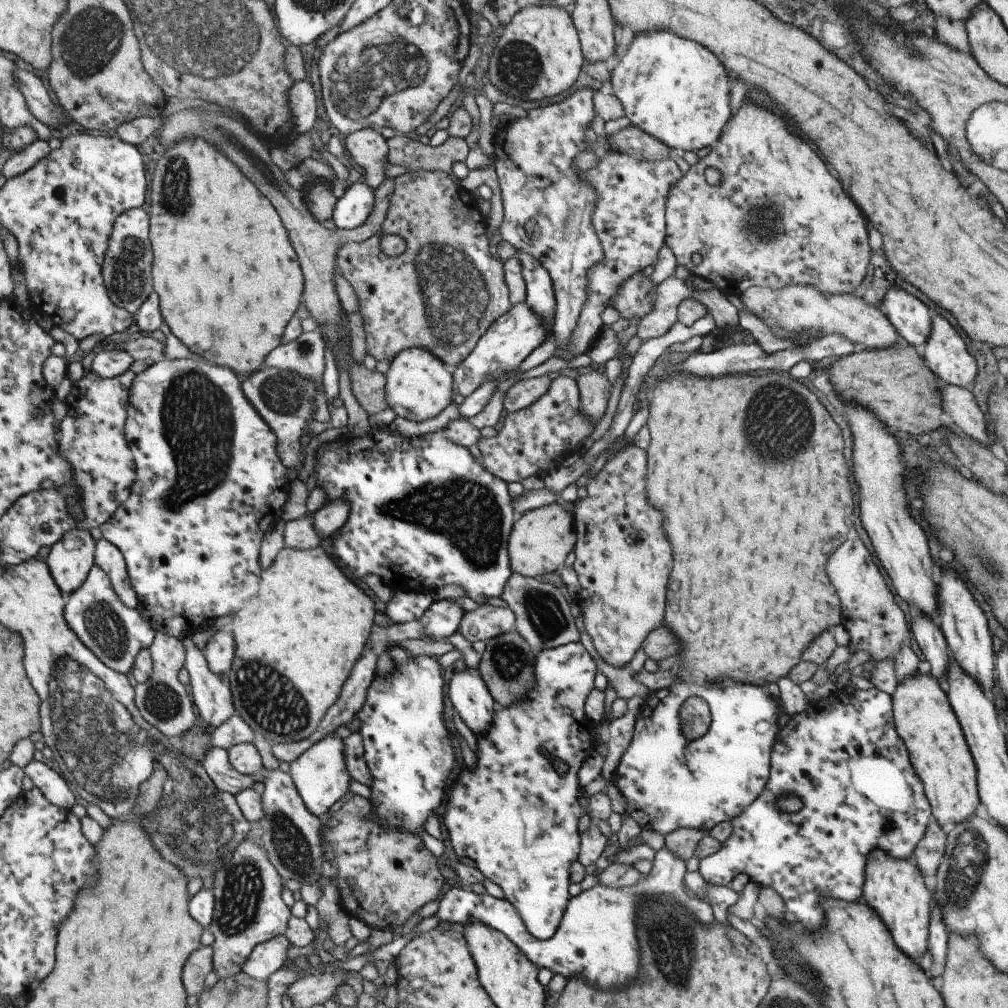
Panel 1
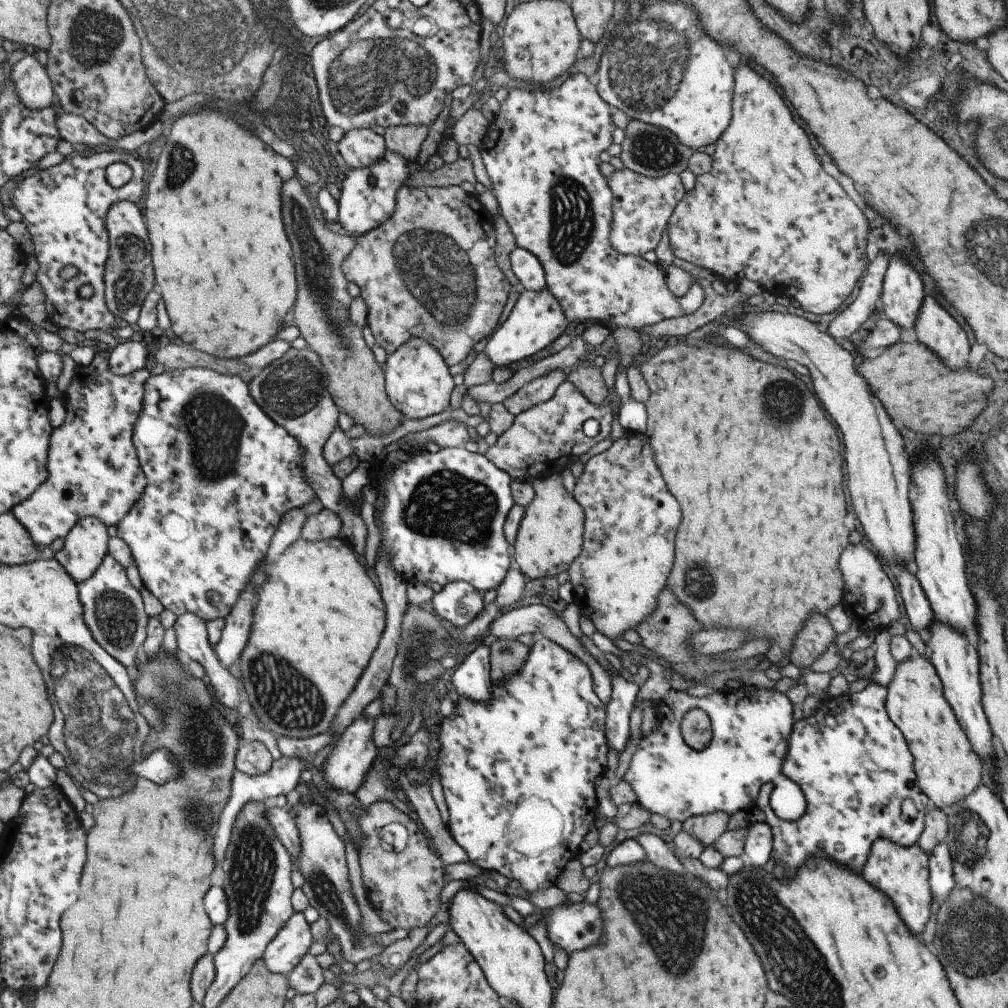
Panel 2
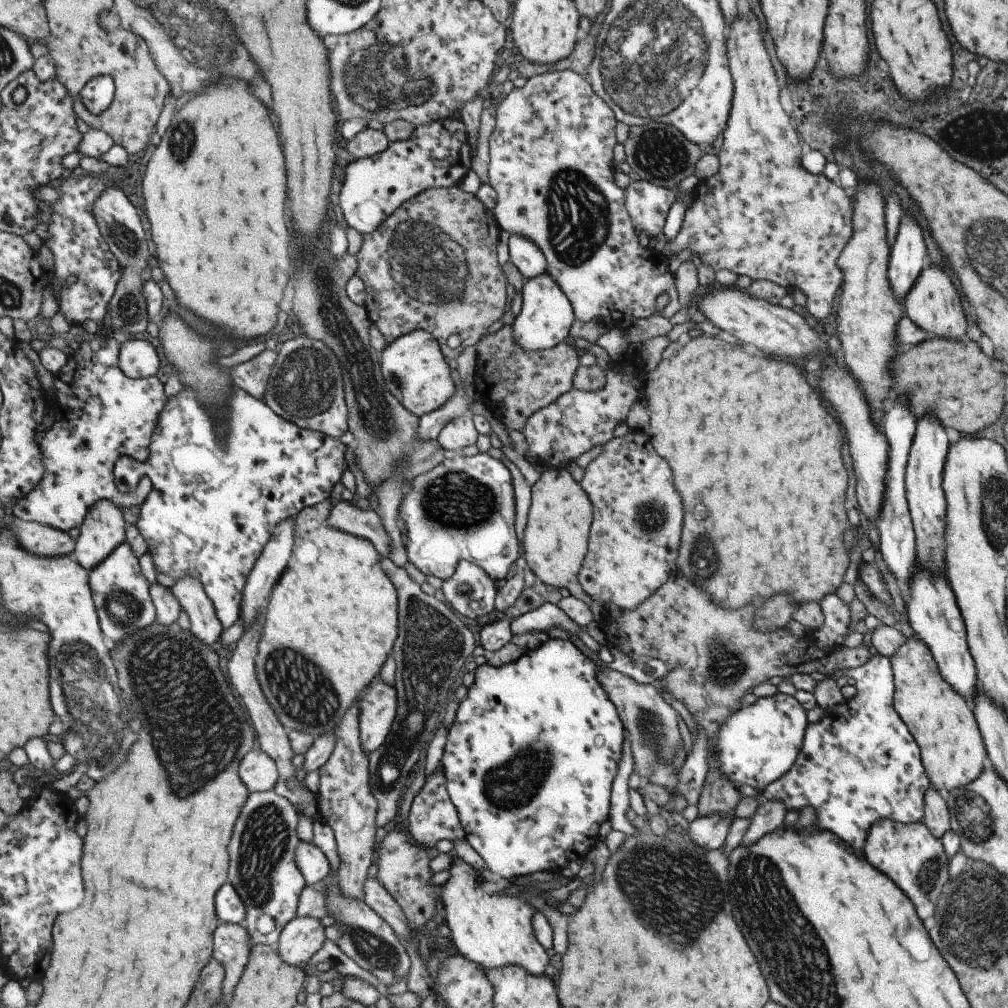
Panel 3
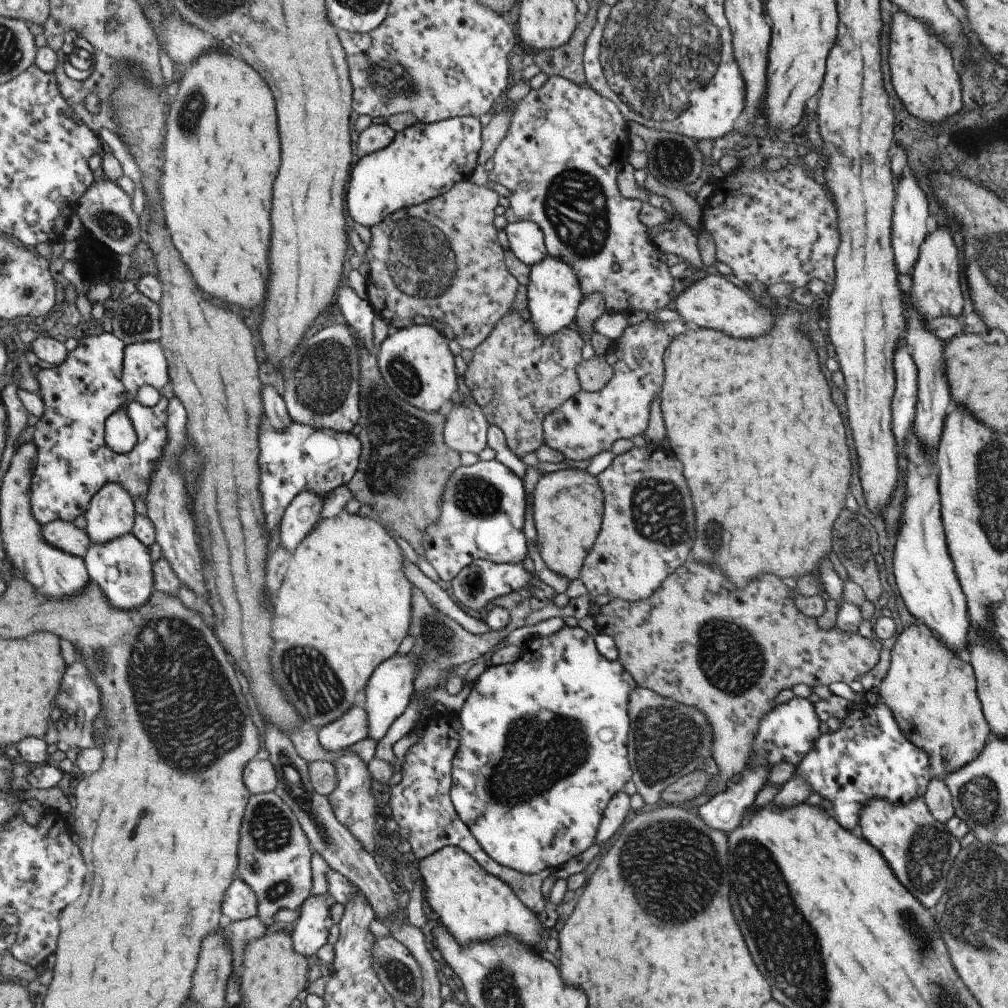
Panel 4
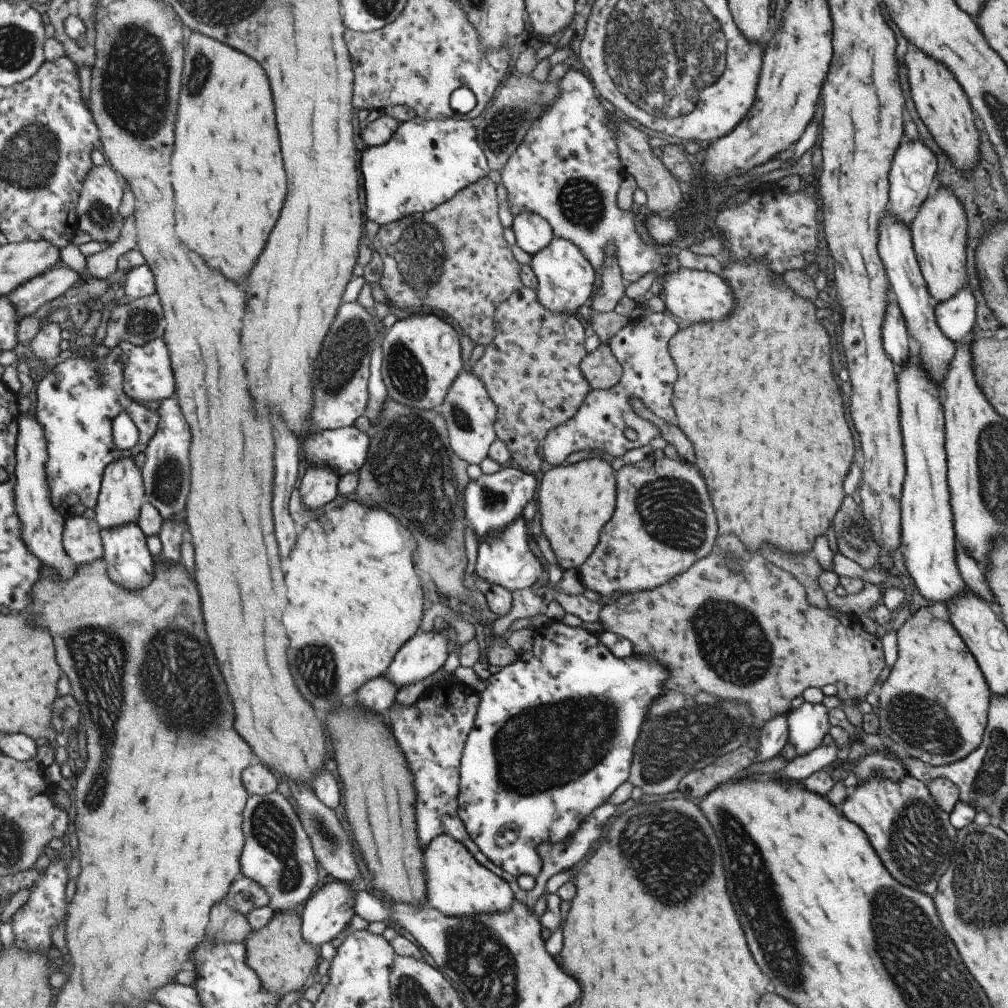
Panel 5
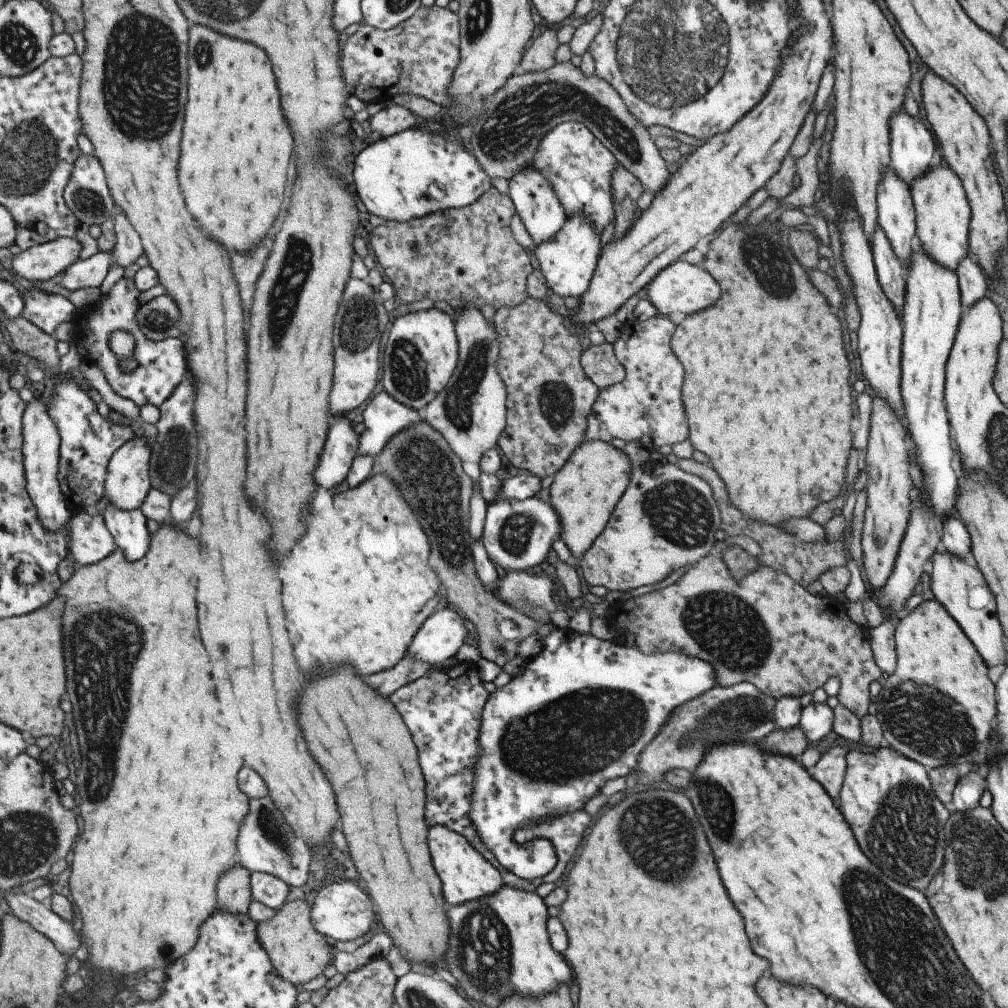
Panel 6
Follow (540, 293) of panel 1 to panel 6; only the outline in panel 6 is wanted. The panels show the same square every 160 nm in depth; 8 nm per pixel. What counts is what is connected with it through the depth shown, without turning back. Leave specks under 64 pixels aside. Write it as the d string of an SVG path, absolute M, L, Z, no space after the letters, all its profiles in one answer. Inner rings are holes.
M530 165L511 177L509 195L516 206L518 216L525 224L529 236L533 238L535 246L539 246L549 237L555 236L555 231L561 228L566 216L555 194L552 182L540 170L534 169Z

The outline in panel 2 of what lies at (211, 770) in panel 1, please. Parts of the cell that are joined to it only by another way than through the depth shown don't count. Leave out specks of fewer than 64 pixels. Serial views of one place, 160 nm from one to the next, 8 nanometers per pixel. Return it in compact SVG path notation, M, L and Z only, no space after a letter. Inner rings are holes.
M281 757L274 762L274 767L265 774L250 777L237 770L232 783L232 797L229 803L224 804L217 816L216 830L212 835L211 845L213 846L213 854L215 854L215 862L224 861L225 852L230 842L233 823L237 818L237 814L249 801L263 801L267 798L277 798L281 794L289 794L300 782L303 776L303 770L307 768L307 762L302 758Z

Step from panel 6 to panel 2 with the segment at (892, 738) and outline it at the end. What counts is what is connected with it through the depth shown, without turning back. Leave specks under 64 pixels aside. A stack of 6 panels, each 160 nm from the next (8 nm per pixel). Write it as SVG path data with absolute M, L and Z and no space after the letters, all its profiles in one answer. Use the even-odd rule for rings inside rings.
M913 653L896 663L894 675L886 689L887 716L906 740L913 757L917 786L921 792L938 809L965 799L983 782L982 760L972 749L954 712L943 698L942 684L930 659Z

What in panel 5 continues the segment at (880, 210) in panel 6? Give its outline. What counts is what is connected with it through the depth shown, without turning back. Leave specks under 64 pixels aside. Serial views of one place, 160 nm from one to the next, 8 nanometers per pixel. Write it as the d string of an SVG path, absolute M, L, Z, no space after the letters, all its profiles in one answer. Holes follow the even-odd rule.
M885 210L883 216L879 218L876 245L879 258L887 275L889 290L898 304L910 334L915 358L920 360L926 373L936 380L940 388L944 372L955 352L955 344L949 342L946 336L943 336L935 322L934 307L937 302L929 296L925 281L921 276L916 256L912 249L910 230L907 230L907 226L901 220L897 220L893 216L887 216L887 210Z

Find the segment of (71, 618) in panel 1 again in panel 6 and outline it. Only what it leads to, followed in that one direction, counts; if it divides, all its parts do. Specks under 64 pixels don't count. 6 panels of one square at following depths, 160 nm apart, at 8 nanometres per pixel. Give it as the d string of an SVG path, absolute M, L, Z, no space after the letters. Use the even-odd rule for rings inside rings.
M107 502L101 506L101 512L105 517L107 526L118 542L119 550L123 551L130 561L142 559L150 551L152 534L149 533L149 528L147 528L147 517L142 508L123 510L113 503Z

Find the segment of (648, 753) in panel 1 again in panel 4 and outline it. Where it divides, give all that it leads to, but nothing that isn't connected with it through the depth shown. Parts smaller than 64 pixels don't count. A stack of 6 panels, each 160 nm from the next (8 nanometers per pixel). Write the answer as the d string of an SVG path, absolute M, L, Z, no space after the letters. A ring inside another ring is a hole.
M794 697L787 703L774 707L759 721L748 760L751 757L761 757L766 760L766 767L769 770L781 761L798 765L820 737L819 721L814 706L803 697Z

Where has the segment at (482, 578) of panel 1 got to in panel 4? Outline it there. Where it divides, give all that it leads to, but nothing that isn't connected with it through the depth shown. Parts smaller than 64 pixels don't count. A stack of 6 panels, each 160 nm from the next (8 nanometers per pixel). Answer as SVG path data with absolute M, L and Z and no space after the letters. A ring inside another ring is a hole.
M479 460L454 472L442 502L442 515L424 537L428 562L442 580L455 580L475 560L517 564L527 556L525 482L505 463Z

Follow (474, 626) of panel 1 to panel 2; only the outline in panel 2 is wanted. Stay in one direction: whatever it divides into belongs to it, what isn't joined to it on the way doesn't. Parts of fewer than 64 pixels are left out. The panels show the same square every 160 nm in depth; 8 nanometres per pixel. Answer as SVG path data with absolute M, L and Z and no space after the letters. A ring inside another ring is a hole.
M540 603L538 605L527 605L526 607L512 609L503 615L499 615L492 623L491 630L489 631L491 634L503 639L519 640L522 634L529 632L529 634L533 634L535 637L545 636L554 640L555 644L562 645L567 652L574 653L574 655L578 657L588 669L591 670L593 673L593 687L596 695L599 696L604 705L609 702L613 687L611 677L607 673L603 672L604 668L599 664L599 661L591 653L589 653L583 645L581 645L576 636L571 634L571 631L567 628L567 625L563 622L559 613L556 613L553 608L549 608L549 606L545 606L545 604Z

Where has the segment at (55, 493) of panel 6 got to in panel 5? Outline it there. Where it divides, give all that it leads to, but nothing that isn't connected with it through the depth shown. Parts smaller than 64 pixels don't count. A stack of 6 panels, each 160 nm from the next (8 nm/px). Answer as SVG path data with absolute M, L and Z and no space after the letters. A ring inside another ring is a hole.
M29 412L24 413L20 420L16 472L16 477L18 478L16 507L24 524L24 541L35 553L35 556L38 556L45 565L52 566L55 569L53 575L59 575L60 579L68 579L76 573L78 565L67 554L64 544L67 518L60 513L60 510L52 501L50 484L46 475L46 466L49 460L46 428L38 421L35 415L31 416Z

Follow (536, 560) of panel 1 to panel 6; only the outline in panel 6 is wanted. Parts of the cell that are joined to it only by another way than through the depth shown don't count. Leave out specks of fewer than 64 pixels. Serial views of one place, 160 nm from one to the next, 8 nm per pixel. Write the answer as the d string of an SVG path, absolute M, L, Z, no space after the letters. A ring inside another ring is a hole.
M602 440L581 441L575 450L567 457L561 470L555 472L551 484L550 500L555 507L562 524L560 538L569 549L571 555L581 560L582 554L591 546L593 539L601 534L609 515L619 500L619 497L630 482L630 460L620 449L616 449L610 442Z

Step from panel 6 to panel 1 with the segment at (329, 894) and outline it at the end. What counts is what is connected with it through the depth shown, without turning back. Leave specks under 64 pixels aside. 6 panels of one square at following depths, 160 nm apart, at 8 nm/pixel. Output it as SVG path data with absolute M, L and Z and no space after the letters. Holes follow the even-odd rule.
M281 935L255 947L244 963L242 972L259 980L270 980L287 960L291 942L287 935Z

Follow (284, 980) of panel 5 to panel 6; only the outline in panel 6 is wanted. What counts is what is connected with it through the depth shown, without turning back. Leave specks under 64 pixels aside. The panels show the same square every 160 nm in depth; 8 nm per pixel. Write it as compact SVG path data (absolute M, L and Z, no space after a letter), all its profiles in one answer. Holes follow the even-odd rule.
M305 899L289 901L278 909L271 920L261 921L258 924L258 935L278 973L293 984L311 982L332 964L335 953L332 941L315 928L312 906Z

